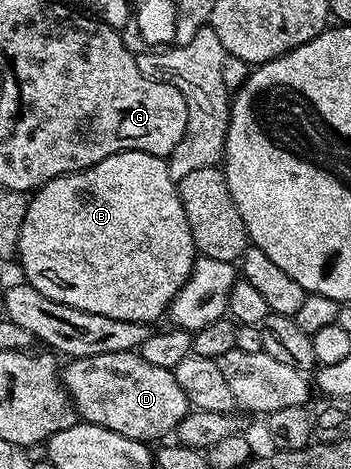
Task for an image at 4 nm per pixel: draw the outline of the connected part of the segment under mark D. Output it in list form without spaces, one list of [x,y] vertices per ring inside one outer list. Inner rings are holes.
[[[108,352],[69,359],[61,367],[60,382],[81,421],[147,444],[157,443],[162,440],[157,438],[165,434],[173,435],[180,420],[184,420],[192,409],[184,396],[184,388],[176,384],[174,372],[168,368],[155,368],[138,352]]]

